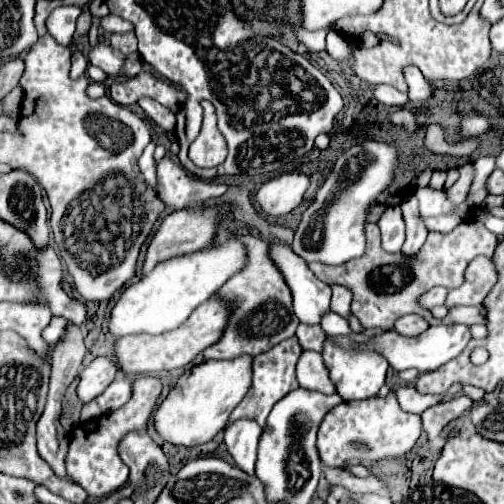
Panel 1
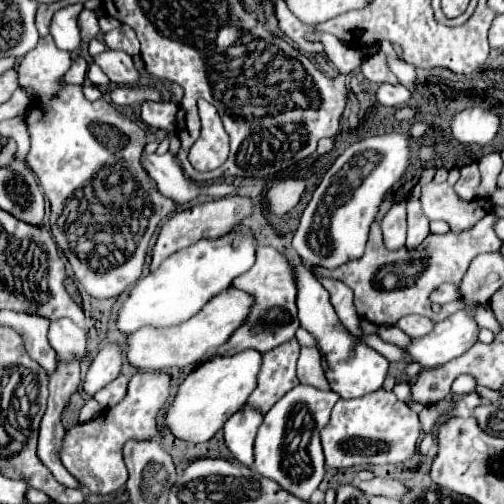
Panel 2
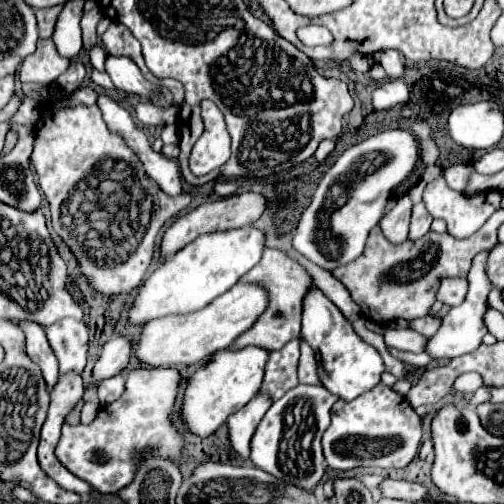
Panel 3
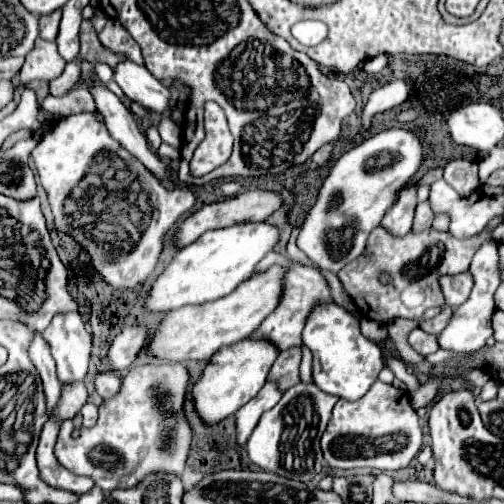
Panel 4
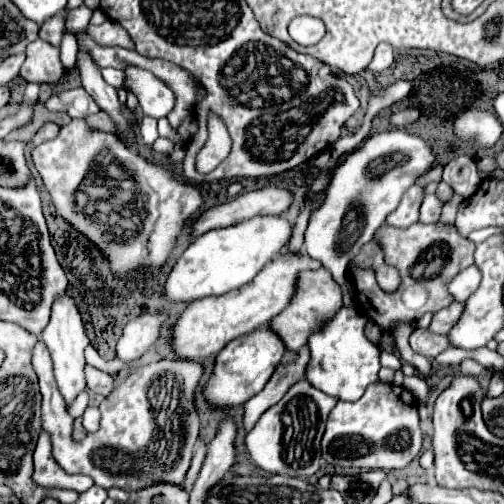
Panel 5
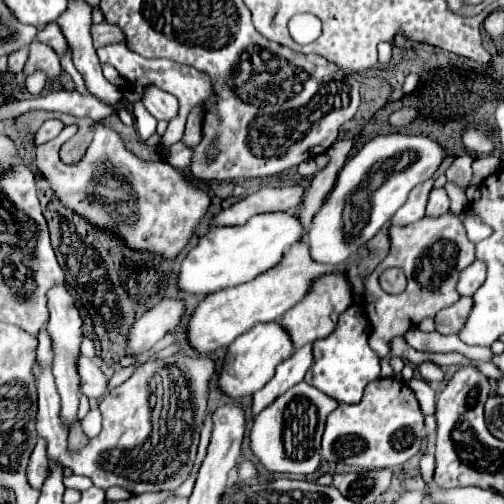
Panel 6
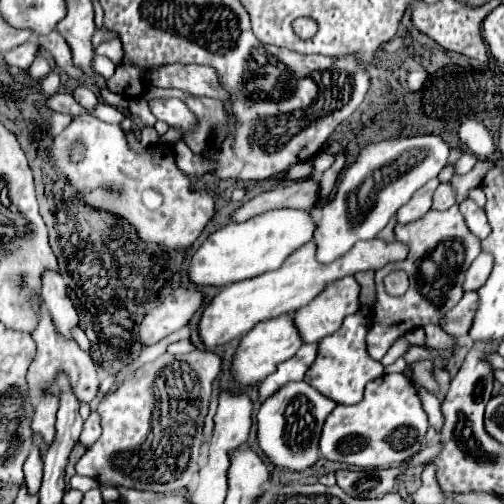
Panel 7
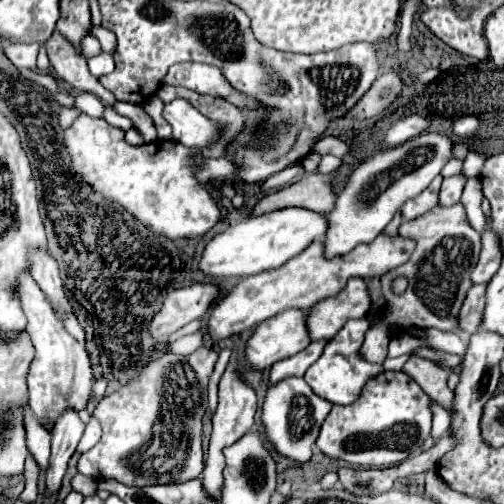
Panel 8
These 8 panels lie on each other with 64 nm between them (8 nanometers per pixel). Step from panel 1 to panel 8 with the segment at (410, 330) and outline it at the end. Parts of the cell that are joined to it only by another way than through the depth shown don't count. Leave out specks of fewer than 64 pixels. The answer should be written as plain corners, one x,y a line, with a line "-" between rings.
476,284
470,288
464,308
460,310
460,330
466,334
474,334
480,328
482,316
484,316
484,294
488,284

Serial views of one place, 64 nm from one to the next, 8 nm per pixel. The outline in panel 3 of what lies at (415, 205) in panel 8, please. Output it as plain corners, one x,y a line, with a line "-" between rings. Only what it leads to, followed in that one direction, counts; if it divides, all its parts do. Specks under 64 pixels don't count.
408,194
398,198
396,206
380,220
380,228
384,236
394,242
404,242
408,238
408,224
412,218
412,200

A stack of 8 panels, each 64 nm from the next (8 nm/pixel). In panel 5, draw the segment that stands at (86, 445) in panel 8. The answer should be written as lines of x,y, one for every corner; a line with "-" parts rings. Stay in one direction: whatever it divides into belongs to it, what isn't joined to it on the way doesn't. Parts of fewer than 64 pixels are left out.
88,406
84,412
84,428
86,432
96,432
100,428
100,410
96,406

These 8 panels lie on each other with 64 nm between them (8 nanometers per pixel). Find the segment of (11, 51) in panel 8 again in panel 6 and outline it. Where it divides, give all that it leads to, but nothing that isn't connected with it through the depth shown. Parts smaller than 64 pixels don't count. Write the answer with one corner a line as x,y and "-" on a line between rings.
24,46
24,48
16,50
16,52
12,52
12,54
8,56
10,72
14,72
14,74
16,74
16,72
22,72
22,68
24,68
26,60
28,60
28,46

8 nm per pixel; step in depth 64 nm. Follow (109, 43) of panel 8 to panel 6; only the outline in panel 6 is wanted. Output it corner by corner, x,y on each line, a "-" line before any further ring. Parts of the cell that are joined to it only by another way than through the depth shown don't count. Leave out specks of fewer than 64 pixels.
126,44
102,46
102,48
96,50
96,53
98,58
100,58
100,62
112,64
112,66
114,66
122,76
126,76
132,84
138,84
138,86
148,86
148,84
152,84
152,86
158,86
160,90
166,90
166,92
178,96
178,100
180,100
180,116
176,116
176,120
170,120
170,124
168,124
164,136
160,138
160,144
158,144
160,150
168,150
172,144
180,142
180,140
182,140
182,134
184,134
186,116
188,116
188,112
192,110
192,106
196,106
198,102
204,102
204,100
208,100
208,98
214,96
214,92
212,92
212,90
214,90
214,88
212,88
212,80
208,78
208,74
206,74
206,72
200,72
200,70
196,70
196,68
192,68
192,66
184,66
184,64
170,62
170,60
164,60
164,58
160,58
160,60
142,58
142,56
130,52
130,50
126,48

